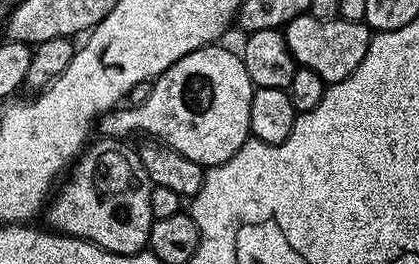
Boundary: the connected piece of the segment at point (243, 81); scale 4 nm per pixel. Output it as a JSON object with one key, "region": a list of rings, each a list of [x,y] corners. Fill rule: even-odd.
{"region":[[[221,46],[200,47],[187,53],[187,57],[179,57],[175,65],[152,80],[151,97],[141,104],[141,115],[136,115],[136,122],[141,123],[141,133],[161,140],[183,157],[191,157],[191,161],[200,163],[206,169],[231,159],[250,138],[251,97],[255,88],[240,54]]]}

